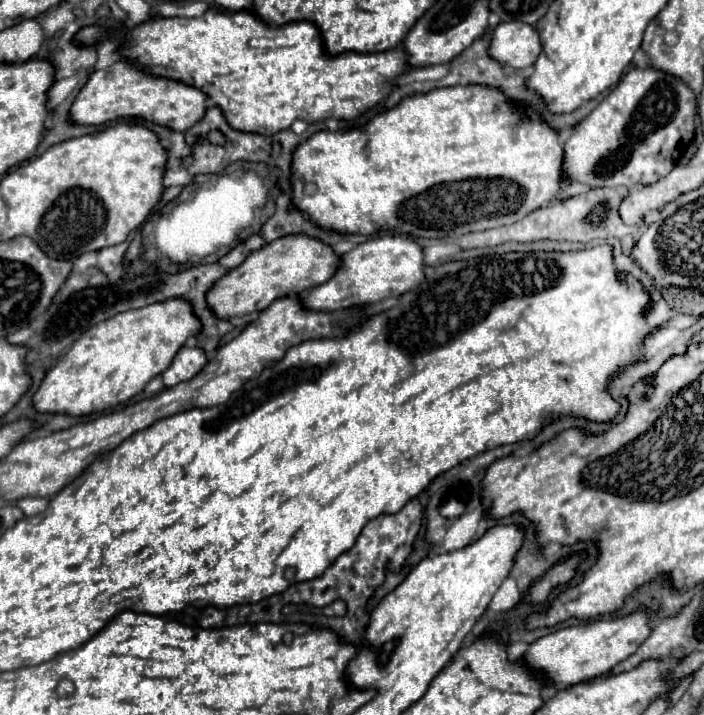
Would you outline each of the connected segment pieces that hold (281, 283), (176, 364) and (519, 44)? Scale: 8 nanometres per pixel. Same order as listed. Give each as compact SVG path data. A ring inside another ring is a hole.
M289 234L275 242L265 244L261 250L255 250L247 256L247 260L229 270L217 284L207 292L207 304L219 318L235 318L243 314L251 314L265 310L277 298L287 294L301 294L303 290L311 290L323 282L327 282L341 264L341 256L335 250L321 242L319 238L307 234Z
M183 346L173 358L171 366L163 372L165 386L175 386L179 382L187 382L197 376L207 364L207 354L201 348Z
M511 20L501 22L495 28L489 54L501 64L507 64L515 70L525 70L539 58L543 46L535 26Z

